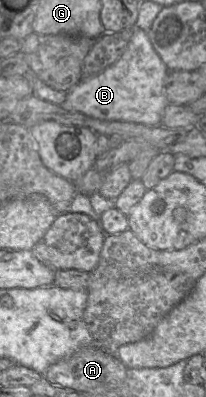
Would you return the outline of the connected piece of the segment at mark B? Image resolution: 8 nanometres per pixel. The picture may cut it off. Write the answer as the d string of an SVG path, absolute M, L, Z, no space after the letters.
M134 27L131 40L122 56L99 74L82 78L66 93L66 100L61 106L67 111L79 112L100 120L139 123L147 126L161 125L164 110L169 105L164 86L169 72L169 69L153 48L148 32Z

